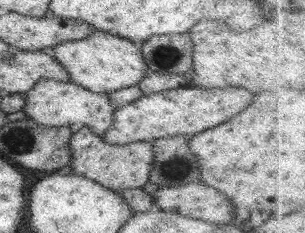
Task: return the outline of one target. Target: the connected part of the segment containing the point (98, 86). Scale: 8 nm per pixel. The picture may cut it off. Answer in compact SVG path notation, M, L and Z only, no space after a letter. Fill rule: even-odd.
M93 30L85 39L61 42L49 50L55 60L69 72L69 81L81 84L93 92L109 93L137 86L148 73L147 62L139 44L109 32Z

